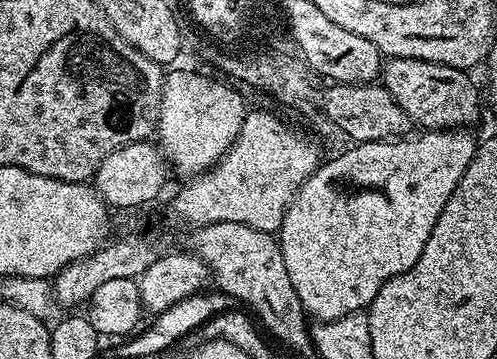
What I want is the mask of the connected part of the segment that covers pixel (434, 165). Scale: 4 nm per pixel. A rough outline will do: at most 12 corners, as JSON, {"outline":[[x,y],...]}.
{"outline":[[469,129],[326,158],[281,222],[314,320],[365,311],[423,253]]}

